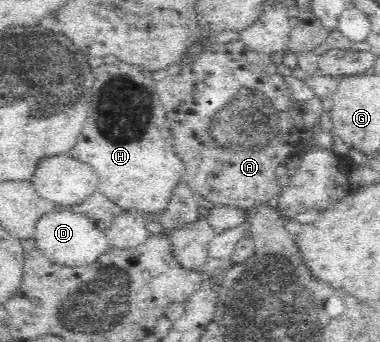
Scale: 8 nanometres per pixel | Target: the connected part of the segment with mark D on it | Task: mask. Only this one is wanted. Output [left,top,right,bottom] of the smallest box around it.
[34,212,111,267]

